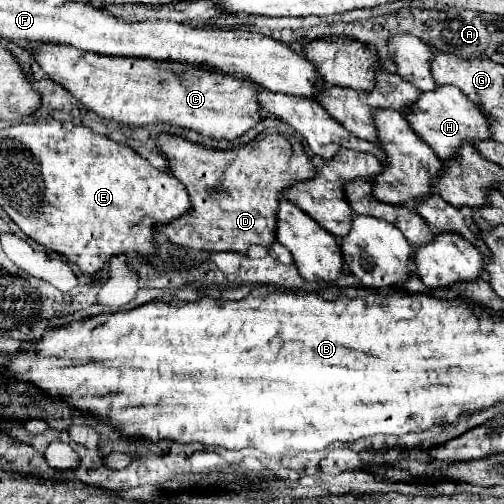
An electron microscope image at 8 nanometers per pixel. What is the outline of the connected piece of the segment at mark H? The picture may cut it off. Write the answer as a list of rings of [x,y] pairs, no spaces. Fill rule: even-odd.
[[[440,85],[430,93],[422,93],[422,99],[418,99],[418,107],[414,107],[414,115],[410,115],[408,123],[444,161],[454,159],[464,143],[492,139],[490,121],[486,115],[478,111],[478,107],[452,85]]]

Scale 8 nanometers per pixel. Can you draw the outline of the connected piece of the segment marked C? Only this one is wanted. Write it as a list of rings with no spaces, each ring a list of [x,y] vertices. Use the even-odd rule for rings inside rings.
[[[42,47],[36,53],[36,61],[46,71],[46,75],[68,89],[78,101],[104,119],[112,119],[122,125],[156,125],[168,123],[180,129],[192,129],[198,135],[216,139],[216,141],[236,141],[246,131],[254,129],[264,115],[258,103],[258,93],[262,87],[244,79],[236,79],[226,73],[216,73],[206,67],[190,67],[176,61],[154,61],[154,59],[134,59],[134,57],[112,57],[112,55],[94,55],[88,51],[74,51],[74,47]]]

